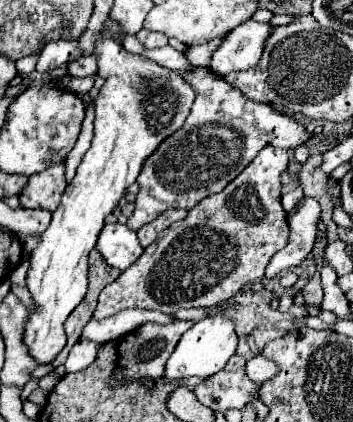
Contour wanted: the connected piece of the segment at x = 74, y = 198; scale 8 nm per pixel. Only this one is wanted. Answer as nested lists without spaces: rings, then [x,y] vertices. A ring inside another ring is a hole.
[[[100,35],[96,39],[94,51],[90,53],[98,59],[98,75],[104,77],[104,87],[100,89],[96,101],[94,101],[94,139],[88,153],[82,157],[74,179],[68,183],[62,201],[58,209],[52,215],[52,223],[42,233],[42,243],[34,249],[30,257],[30,271],[28,271],[28,291],[32,293],[34,303],[38,305],[36,313],[30,313],[30,321],[24,331],[24,343],[28,345],[32,357],[38,359],[38,363],[50,363],[66,345],[66,333],[64,333],[64,319],[70,315],[70,311],[84,299],[86,293],[86,273],[88,273],[88,253],[96,247],[98,235],[104,227],[104,219],[116,209],[120,199],[126,195],[128,187],[138,179],[146,159],[160,147],[160,143],[170,137],[174,131],[182,129],[186,123],[186,117],[190,115],[192,103],[196,99],[194,89],[184,81],[184,77],[178,71],[172,71],[168,67],[162,67],[148,59],[146,55],[134,55],[128,53],[122,43],[116,43],[110,35]]]

